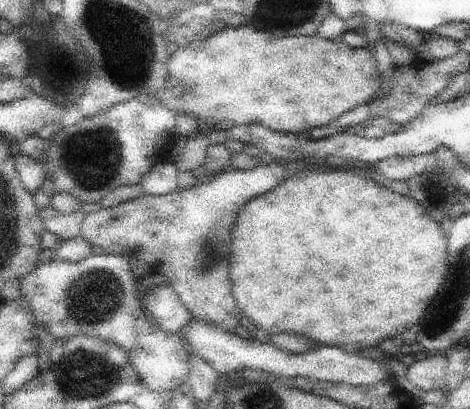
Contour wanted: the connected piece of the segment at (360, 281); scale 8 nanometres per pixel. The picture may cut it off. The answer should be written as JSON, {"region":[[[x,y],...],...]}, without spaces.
{"region":[[[330,168],[328,172],[314,172],[314,174],[298,172],[296,176],[290,176],[282,184],[278,184],[274,190],[252,198],[236,212],[236,220],[232,226],[232,242],[230,242],[232,256],[228,262],[228,270],[230,270],[228,276],[230,276],[232,294],[240,314],[246,316],[256,326],[256,330],[262,328],[270,336],[280,332],[306,336],[306,340],[314,340],[316,344],[322,344],[322,346],[340,348],[348,354],[366,352],[368,348],[380,344],[382,340],[388,340],[388,336],[404,334],[406,330],[414,328],[418,320],[424,316],[426,308],[430,306],[430,302],[434,300],[436,292],[444,282],[444,274],[448,268],[446,244],[448,244],[448,234],[444,234],[440,230],[440,224],[434,222],[408,194],[400,196],[390,188],[378,186],[372,178],[358,176],[348,168]]]}

